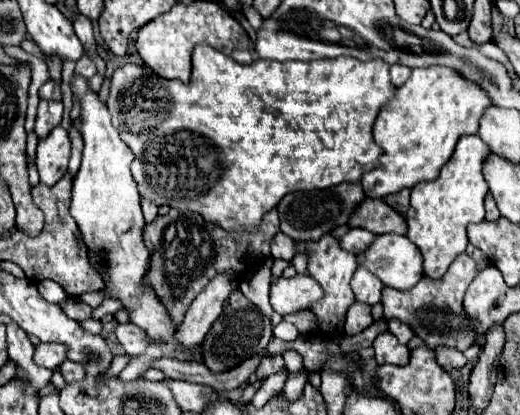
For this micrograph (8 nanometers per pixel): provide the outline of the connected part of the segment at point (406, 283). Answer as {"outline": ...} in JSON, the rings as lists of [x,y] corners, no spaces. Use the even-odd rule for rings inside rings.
{"outline":[[[381,234],[361,254],[361,264],[385,286],[409,290],[423,278],[423,256],[419,248],[401,234]]]}

